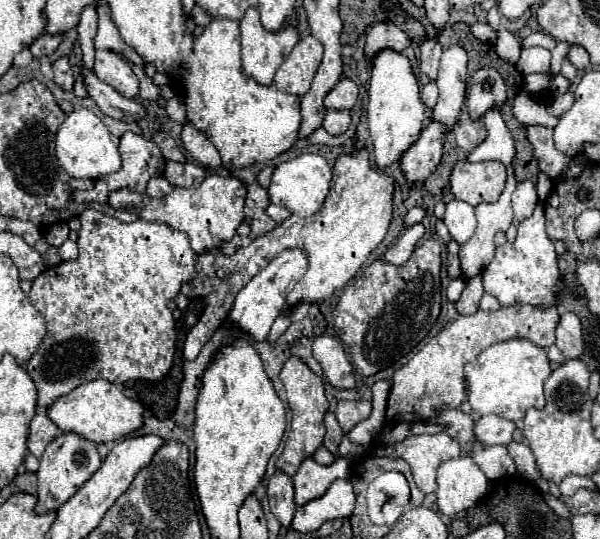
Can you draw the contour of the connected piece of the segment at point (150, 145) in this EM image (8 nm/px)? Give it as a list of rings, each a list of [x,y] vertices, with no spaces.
[[[126,132],[120,138],[120,156],[122,156],[122,168],[116,174],[98,178],[92,190],[74,192],[74,200],[78,200],[78,202],[106,202],[108,194],[118,188],[126,186],[126,188],[134,190],[140,174],[150,164],[166,164],[160,148],[152,140],[138,136],[134,132]]]

